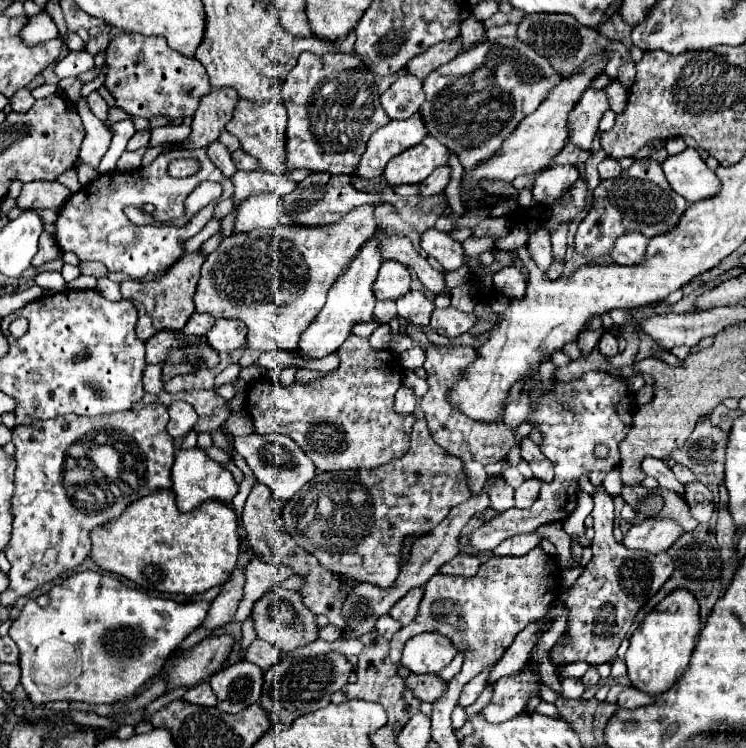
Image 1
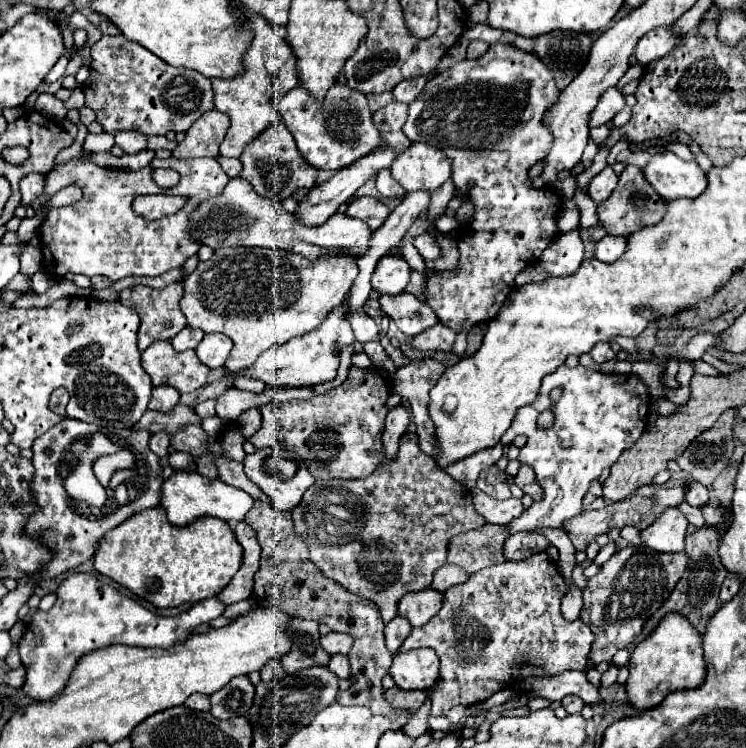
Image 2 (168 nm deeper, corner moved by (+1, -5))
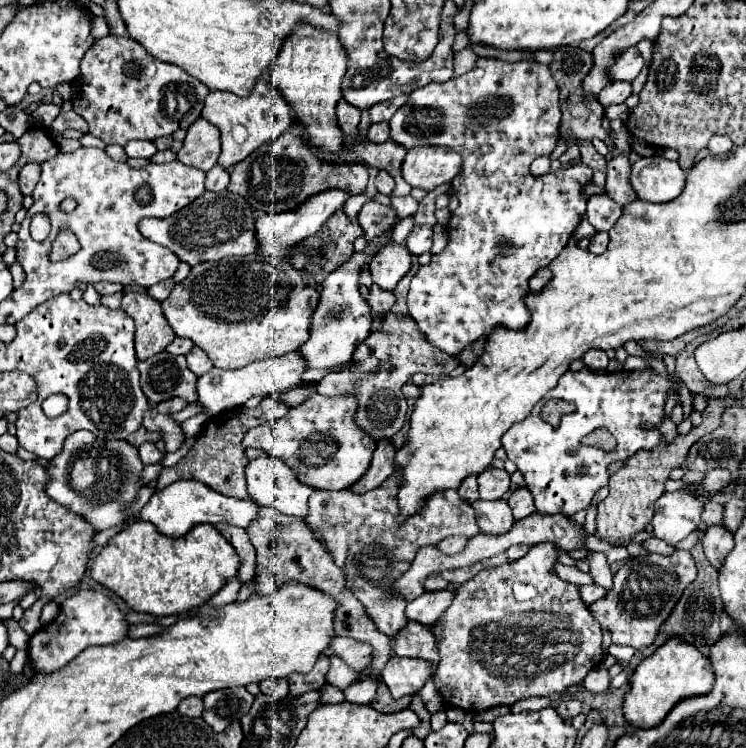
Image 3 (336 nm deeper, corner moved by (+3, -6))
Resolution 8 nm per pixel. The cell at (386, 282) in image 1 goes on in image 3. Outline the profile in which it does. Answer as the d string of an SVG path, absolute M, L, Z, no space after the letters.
M390 242L382 248L382 252L372 258L370 262L370 274L374 284L378 284L384 290L394 290L396 284L404 278L404 274L410 270L412 256L406 246L400 246L396 242Z

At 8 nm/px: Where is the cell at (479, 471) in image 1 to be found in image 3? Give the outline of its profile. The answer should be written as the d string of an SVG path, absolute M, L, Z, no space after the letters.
M476 500L472 502L472 508L476 512L476 522L480 526L480 532L484 534L504 534L514 524L514 516L506 500L496 500L496 502Z

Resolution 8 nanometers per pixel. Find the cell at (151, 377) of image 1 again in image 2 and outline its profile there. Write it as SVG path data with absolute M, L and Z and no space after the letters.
M154 389L148 407L152 411L170 411L178 405L178 401L180 393L176 393L176 389Z

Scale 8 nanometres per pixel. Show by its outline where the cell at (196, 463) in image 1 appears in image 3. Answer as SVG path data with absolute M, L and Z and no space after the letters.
M186 480L186 482L174 482L166 486L164 490L156 490L150 498L150 502L140 510L140 518L146 522L152 522L158 532L166 536L184 536L190 528L196 524L218 524L218 522L228 522L232 526L248 528L250 520L256 518L258 506L250 502L250 498L240 500L240 498L230 498L224 494L218 494L216 490L206 488L202 482Z

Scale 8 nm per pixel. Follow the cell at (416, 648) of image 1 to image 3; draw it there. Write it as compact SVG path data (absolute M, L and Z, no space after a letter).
M392 656L382 672L382 680L390 688L390 694L394 698L416 694L430 676L432 662L426 662L422 658L400 658L400 656Z

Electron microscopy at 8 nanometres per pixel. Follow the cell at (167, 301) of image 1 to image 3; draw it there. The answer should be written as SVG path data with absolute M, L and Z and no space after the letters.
M128 292L122 298L122 308L136 322L136 356L146 360L162 352L174 338L174 330L162 314L162 302L152 298L148 292Z

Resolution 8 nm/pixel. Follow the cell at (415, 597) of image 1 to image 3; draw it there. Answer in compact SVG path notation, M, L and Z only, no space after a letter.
M438 590L438 592L424 592L416 600L406 606L406 616L420 624L432 626L440 620L442 612L450 606L454 598L454 590Z

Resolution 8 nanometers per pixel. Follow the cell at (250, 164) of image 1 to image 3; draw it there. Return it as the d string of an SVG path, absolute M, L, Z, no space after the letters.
M216 164L208 174L206 174L206 190L212 190L212 192L222 192L226 190L226 186L230 184L230 174L224 166Z

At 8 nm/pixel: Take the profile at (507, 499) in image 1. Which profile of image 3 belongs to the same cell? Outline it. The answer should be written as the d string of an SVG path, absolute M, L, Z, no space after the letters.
M486 468L478 476L478 494L482 500L500 500L510 490L510 474L502 468Z

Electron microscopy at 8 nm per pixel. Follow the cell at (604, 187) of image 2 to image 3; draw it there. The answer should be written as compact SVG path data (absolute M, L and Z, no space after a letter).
M594 194L588 198L586 218L596 230L610 230L620 214L622 208L612 198L608 198L608 194Z

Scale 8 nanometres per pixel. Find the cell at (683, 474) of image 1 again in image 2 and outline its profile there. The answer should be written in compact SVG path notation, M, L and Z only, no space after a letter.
M694 481L694 483L692 483L692 489L688 489L686 501L688 501L688 505L692 505L692 507L704 507L704 505L708 503L708 489L706 489L702 483Z

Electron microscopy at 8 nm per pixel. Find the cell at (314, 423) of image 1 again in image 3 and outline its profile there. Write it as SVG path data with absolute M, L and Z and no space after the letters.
M314 394L304 404L290 408L286 418L252 428L242 442L246 448L260 448L270 456L282 458L282 462L286 462L308 486L344 490L354 486L354 482L366 474L376 450L376 440L372 440L364 430L358 430L358 424L354 422L356 412L358 398L354 396L344 394L326 398Z

